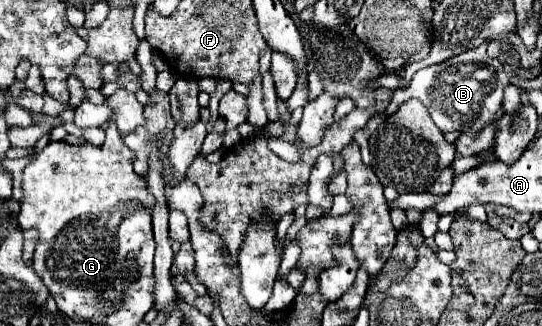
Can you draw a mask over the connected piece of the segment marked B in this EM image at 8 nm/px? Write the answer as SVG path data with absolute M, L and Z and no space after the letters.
M482 43L476 49L452 57L450 61L442 61L442 65L416 71L410 85L402 91L402 101L412 97L432 99L422 103L442 133L478 133L490 125L490 121L494 121L494 113L498 113L502 107L502 91L510 83L500 59L490 59L486 55L486 45L488 43Z

